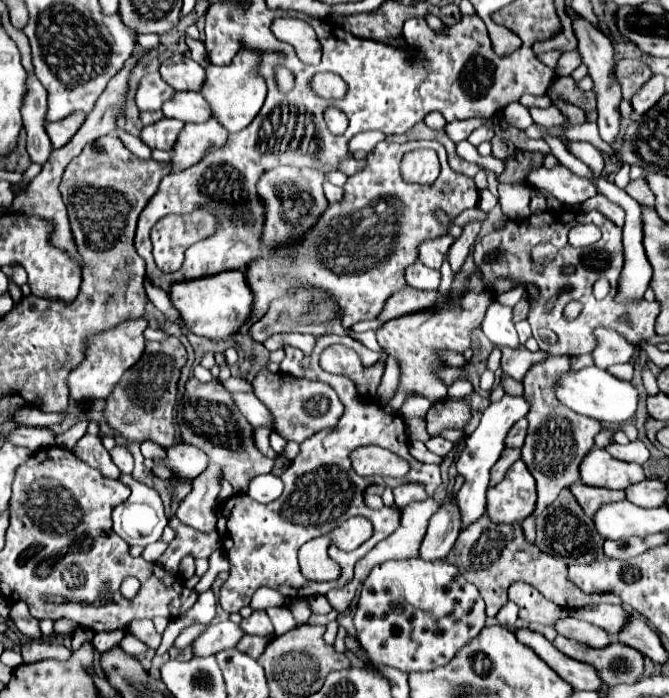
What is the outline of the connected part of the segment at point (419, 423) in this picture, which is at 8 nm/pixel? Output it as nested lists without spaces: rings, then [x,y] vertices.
[[[410,419],[406,422],[409,439],[419,439],[427,441],[431,435],[427,432],[426,422],[424,419]]]

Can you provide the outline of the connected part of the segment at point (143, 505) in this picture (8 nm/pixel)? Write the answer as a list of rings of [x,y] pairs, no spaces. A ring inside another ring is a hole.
[[[121,474],[119,480],[131,487],[131,495],[125,503],[115,507],[115,511],[113,511],[113,531],[119,537],[123,537],[129,545],[147,547],[147,545],[159,541],[161,535],[163,535],[163,529],[167,527],[165,507],[163,507],[163,501],[161,501],[159,493],[153,487],[136,481],[131,474]]]

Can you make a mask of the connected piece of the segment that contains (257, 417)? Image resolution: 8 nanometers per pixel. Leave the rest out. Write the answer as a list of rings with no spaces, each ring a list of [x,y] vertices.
[[[233,393],[233,399],[239,407],[239,411],[249,419],[255,427],[269,427],[273,431],[273,415],[269,415],[269,409],[251,393]]]

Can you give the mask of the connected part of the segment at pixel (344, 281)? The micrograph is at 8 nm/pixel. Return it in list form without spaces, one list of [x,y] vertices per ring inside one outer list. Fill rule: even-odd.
[[[381,141],[377,143],[379,147],[375,147],[373,151],[367,153],[367,165],[363,171],[355,173],[349,177],[349,181],[345,183],[345,197],[341,203],[333,203],[327,207],[327,211],[323,213],[323,217],[319,219],[319,223],[309,231],[309,235],[305,237],[305,241],[299,243],[299,247],[293,249],[283,249],[279,253],[267,255],[257,259],[255,263],[251,263],[245,271],[247,271],[247,281],[255,293],[255,301],[253,301],[253,315],[249,319],[249,323],[259,321],[267,309],[269,303],[273,299],[279,299],[285,295],[287,287],[291,285],[311,285],[311,287],[319,287],[319,289],[327,289],[335,303],[343,309],[343,325],[351,327],[359,321],[369,321],[369,319],[377,319],[383,311],[385,301],[389,299],[389,295],[393,295],[399,289],[405,289],[405,267],[413,265],[417,261],[417,245],[429,241],[429,239],[437,239],[447,235],[451,225],[441,225],[441,221],[435,217],[435,211],[441,209],[451,221],[465,209],[471,209],[477,205],[479,199],[479,191],[473,183],[471,177],[455,173],[449,163],[447,163],[447,155],[445,155],[445,147],[437,141],[411,141],[405,145],[399,143],[389,143],[389,141]],[[419,147],[429,147],[435,149],[439,153],[439,161],[441,161],[441,175],[437,177],[437,181],[433,185],[417,185],[417,183],[407,183],[401,177],[401,169],[399,163],[403,159],[403,155],[411,149],[419,149]]]

